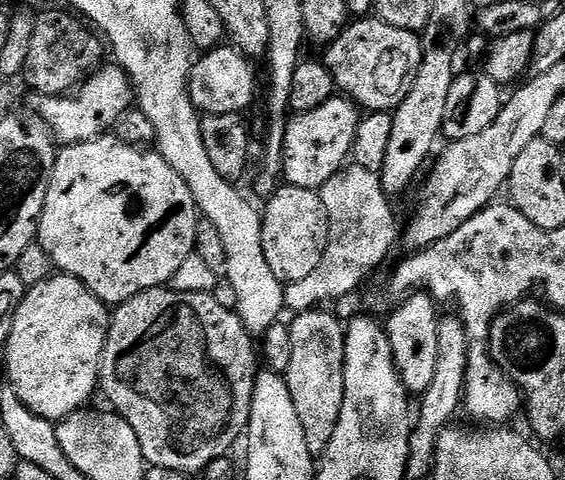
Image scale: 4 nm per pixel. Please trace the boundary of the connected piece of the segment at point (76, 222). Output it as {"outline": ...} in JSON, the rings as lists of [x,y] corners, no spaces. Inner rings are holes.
{"outline":[[[100,137],[88,143],[72,143],[64,146],[56,154],[55,172],[49,185],[45,209],[39,218],[37,242],[45,249],[45,253],[49,253],[52,264],[62,274],[72,275],[73,278],[79,279],[103,303],[118,305],[137,297],[142,291],[151,291],[155,287],[170,284],[173,273],[177,273],[177,269],[181,269],[181,265],[185,265],[185,257],[196,254],[195,242],[199,236],[200,222],[199,206],[189,185],[185,183],[181,173],[177,173],[177,169],[173,169],[173,165],[169,165],[163,159],[158,150],[140,149],[136,144],[118,137]]]}

